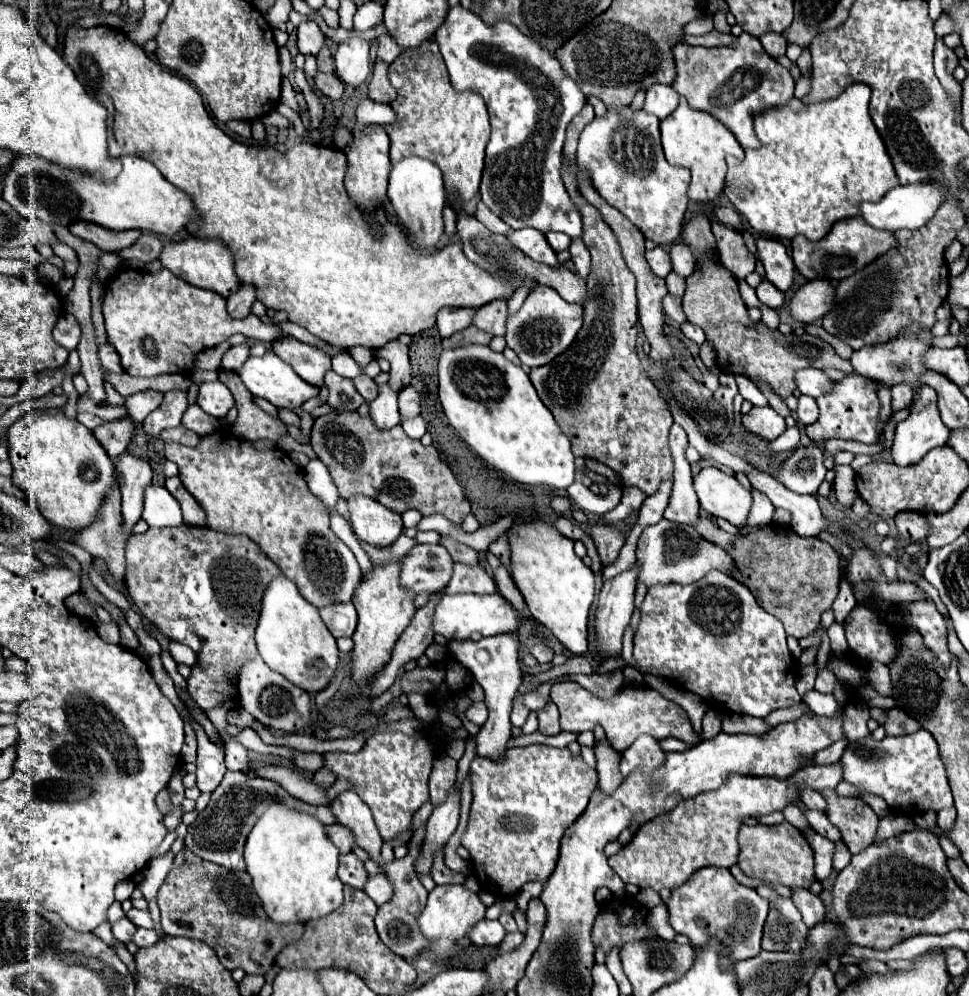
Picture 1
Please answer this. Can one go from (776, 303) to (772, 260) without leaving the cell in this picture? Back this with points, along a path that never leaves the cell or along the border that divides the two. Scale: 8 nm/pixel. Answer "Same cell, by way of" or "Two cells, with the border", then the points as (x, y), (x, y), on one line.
Two cells, with the border (765, 278), (770, 283), (772, 283), (774, 287), (777, 287), (781, 292), (784, 292)

